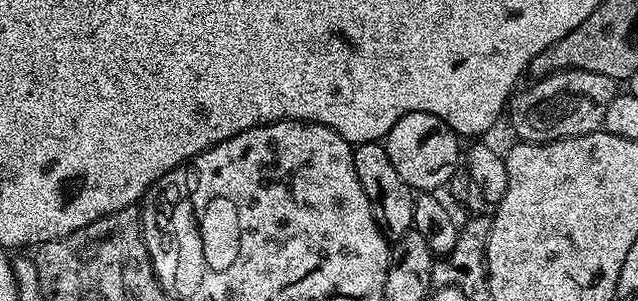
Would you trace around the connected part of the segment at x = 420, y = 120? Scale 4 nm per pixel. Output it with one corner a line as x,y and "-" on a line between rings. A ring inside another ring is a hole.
406,113
389,130
385,144
393,167
397,167
397,175
401,175
413,191
442,190
461,165
461,138
437,115

